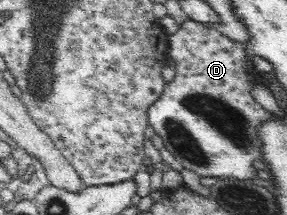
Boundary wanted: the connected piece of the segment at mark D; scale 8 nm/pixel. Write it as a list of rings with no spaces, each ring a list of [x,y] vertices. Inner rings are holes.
[[[186,21],[182,23],[176,35],[168,35],[170,56],[176,61],[178,75],[172,83],[164,85],[164,91],[148,107],[149,124],[158,134],[170,151],[170,154],[186,169],[206,177],[232,177],[232,179],[252,179],[254,161],[263,154],[263,143],[260,141],[258,127],[271,118],[262,105],[250,94],[250,75],[246,63],[247,46],[242,42],[232,43],[218,31],[210,29],[204,23]]]

